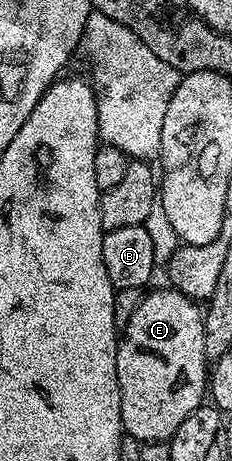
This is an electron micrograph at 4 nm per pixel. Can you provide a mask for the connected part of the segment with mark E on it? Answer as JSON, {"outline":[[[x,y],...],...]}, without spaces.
{"outline":[[[167,289],[154,291],[142,310],[133,314],[128,339],[122,342],[120,385],[126,403],[126,426],[131,437],[133,434],[144,442],[140,444],[160,444],[156,442],[179,435],[201,409],[204,398],[206,402],[210,390],[205,311],[182,291]]]}

